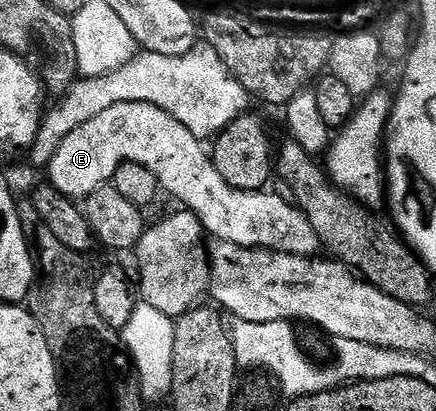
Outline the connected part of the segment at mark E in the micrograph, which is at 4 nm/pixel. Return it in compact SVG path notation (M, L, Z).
M146 102L131 104L115 104L115 108L107 108L107 112L99 112L95 120L87 120L87 124L79 124L63 144L59 144L59 152L47 167L48 185L54 186L63 196L74 200L84 200L91 192L95 192L106 184L112 183L115 172L124 162L143 164L143 168L151 168L155 172L161 189L167 195L178 198L180 205L193 213L205 226L206 231L218 242L239 244L252 250L273 250L277 254L290 254L312 258L322 253L323 247L319 235L311 220L288 197L280 198L277 194L269 194L265 190L240 190L231 188L223 176L215 168L210 151L203 147L202 139L196 138L175 116L163 112L163 108L155 108Z

